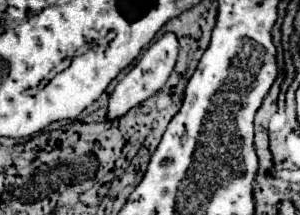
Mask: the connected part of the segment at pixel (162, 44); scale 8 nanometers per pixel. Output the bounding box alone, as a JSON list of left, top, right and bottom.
[105,34,179,122]

